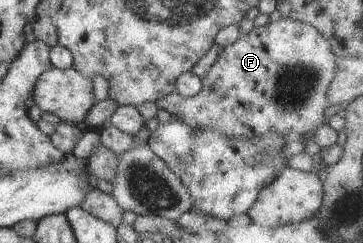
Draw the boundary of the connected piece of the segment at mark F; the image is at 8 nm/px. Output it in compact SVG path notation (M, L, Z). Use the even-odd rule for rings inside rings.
M280 17L261 27L252 26L249 31L242 32L233 44L222 47L209 70L200 76L202 88L194 96L182 98L172 92L164 94L155 103L142 102L135 107L144 120L154 118L156 110L166 110L190 128L212 128L236 138L256 138L268 130L276 130L290 141L298 143L303 139L304 152L312 156L320 152L313 136L324 124L324 109L328 107L326 90L334 78L334 57L328 42L312 25Z

